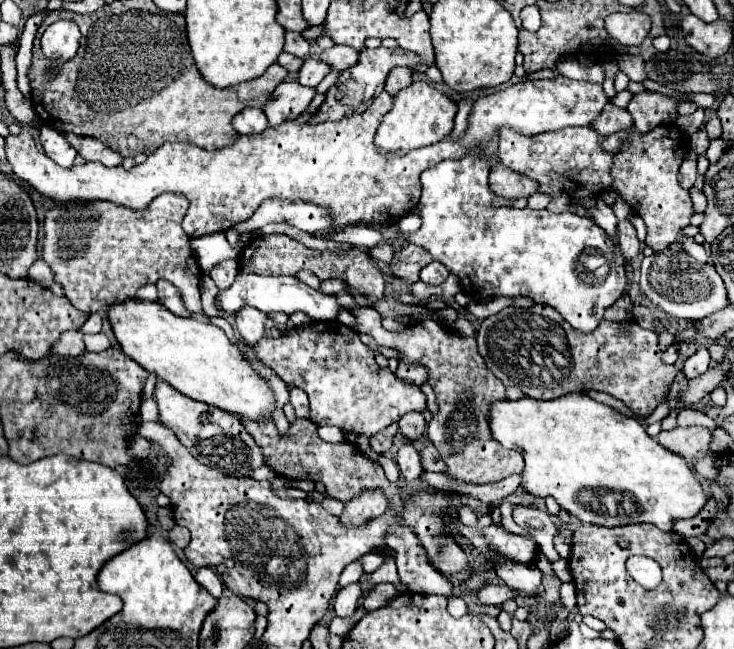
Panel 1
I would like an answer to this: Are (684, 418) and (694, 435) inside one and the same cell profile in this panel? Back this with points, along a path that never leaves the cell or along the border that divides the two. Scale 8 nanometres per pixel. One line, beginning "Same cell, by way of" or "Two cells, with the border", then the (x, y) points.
Two cells, with the border (678, 425), (682, 427), (701, 425), (713, 429)

